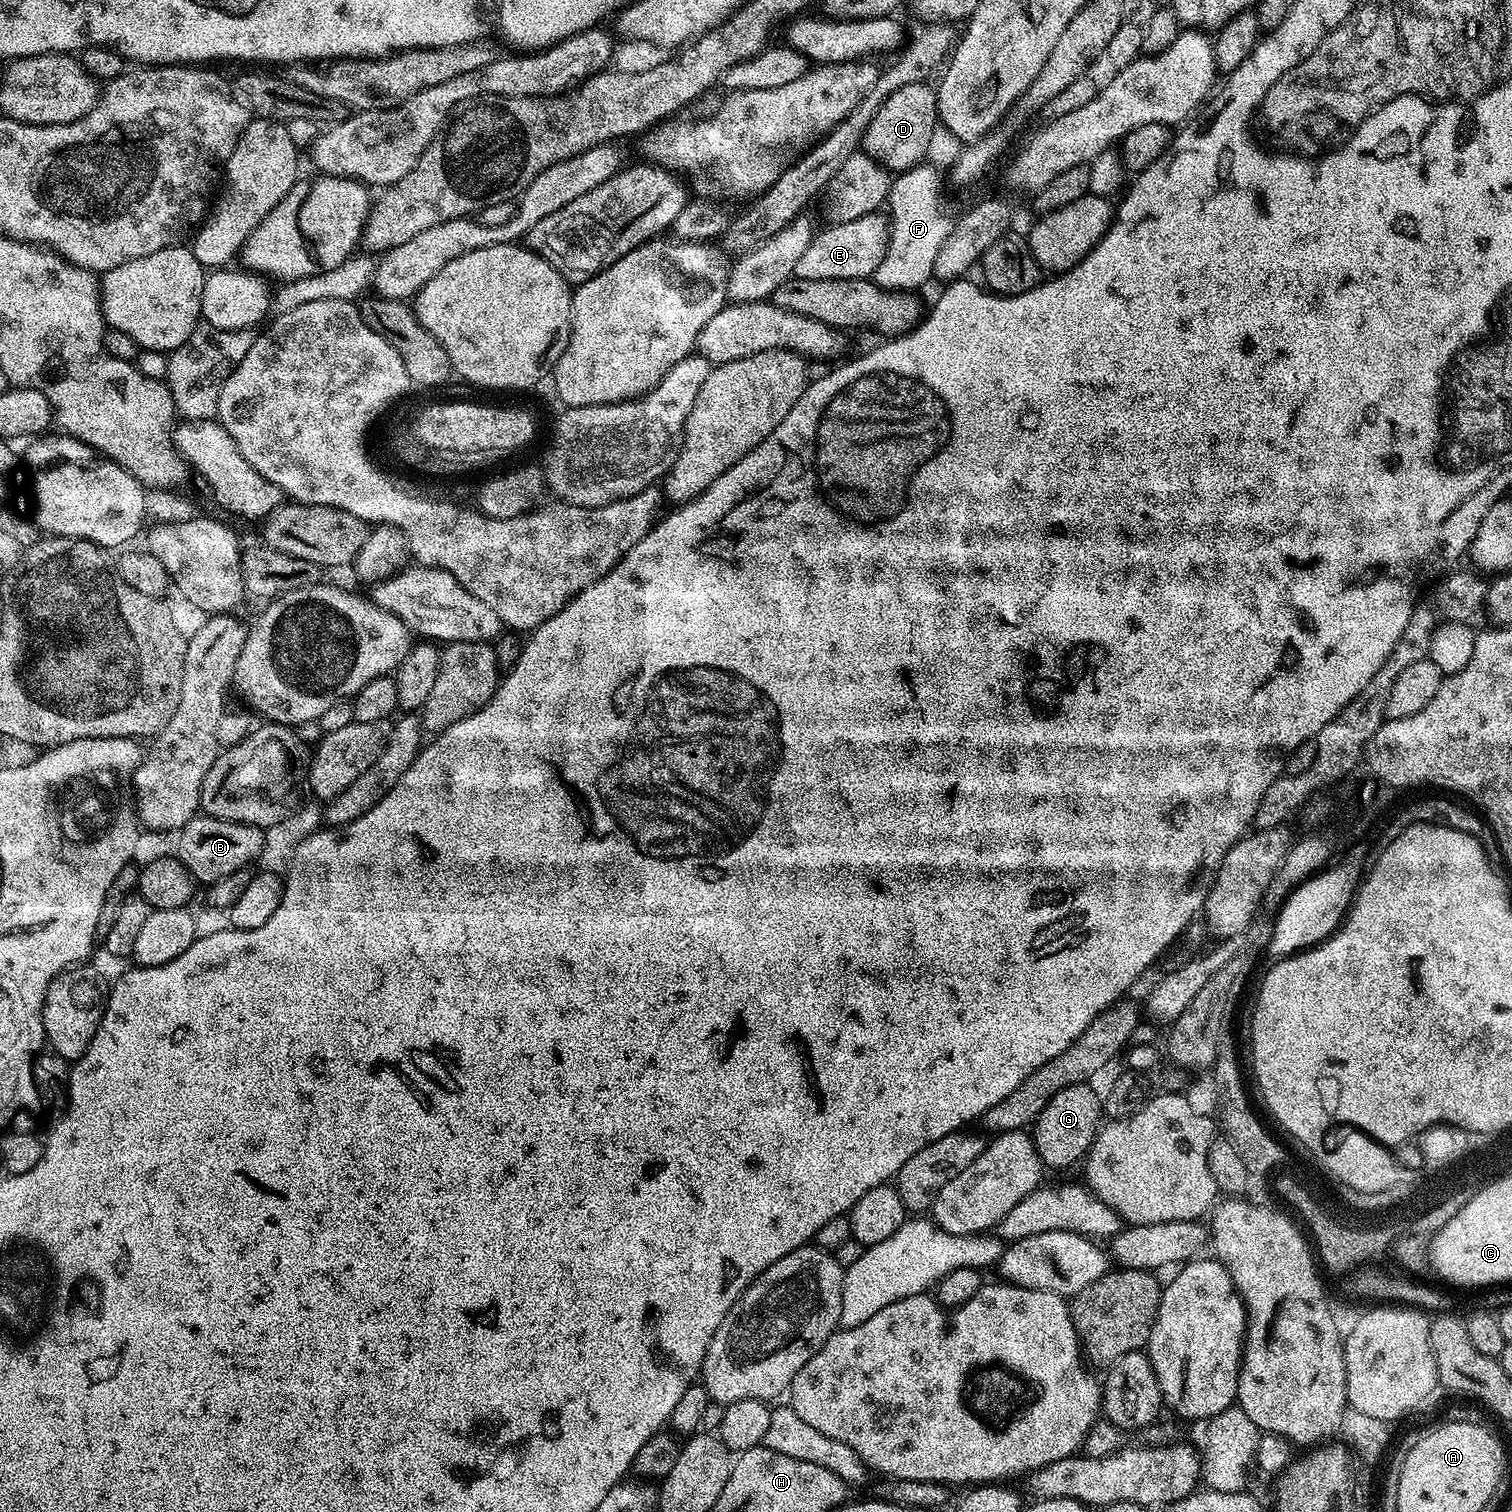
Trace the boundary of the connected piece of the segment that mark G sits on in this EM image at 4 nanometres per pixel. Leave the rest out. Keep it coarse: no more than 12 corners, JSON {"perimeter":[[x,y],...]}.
{"perimeter":[[1091,1083],[1058,1090],[1030,1135],[1045,1169],[1079,1165],[1102,1127]]}

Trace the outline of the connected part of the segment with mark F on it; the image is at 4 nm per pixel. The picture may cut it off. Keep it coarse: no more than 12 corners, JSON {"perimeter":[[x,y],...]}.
{"perimeter":[[937,169],[889,187],[889,241],[878,285],[916,290],[933,277],[950,227]]}

